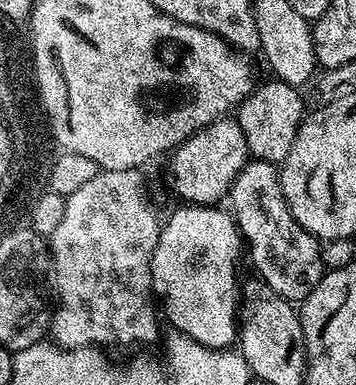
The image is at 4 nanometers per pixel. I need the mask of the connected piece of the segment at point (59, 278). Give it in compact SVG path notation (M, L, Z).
M133 168L100 170L81 190L67 197L65 218L61 218L57 230L52 232L51 273L47 276L59 299L53 304L49 332L54 343L64 348L127 348L130 344L147 344L159 332L157 301L151 291L151 259L157 246L161 216L155 213L147 197L143 174Z

